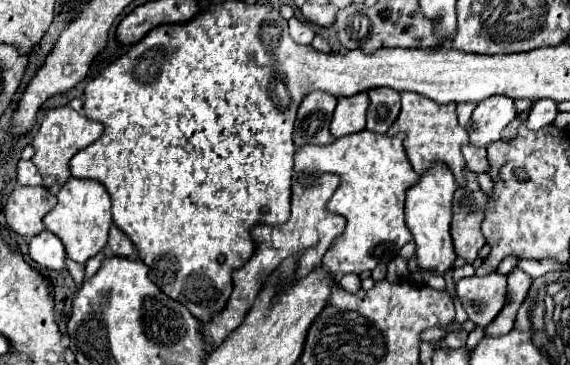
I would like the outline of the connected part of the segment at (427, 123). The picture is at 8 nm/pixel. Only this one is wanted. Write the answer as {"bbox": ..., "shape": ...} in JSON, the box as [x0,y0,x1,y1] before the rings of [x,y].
{"bbox":[388,93,468,187],"shape":[[[400,93],[400,103],[402,103],[402,109],[400,109],[400,115],[398,119],[394,121],[394,125],[390,127],[388,135],[396,135],[396,133],[406,133],[406,139],[404,139],[404,149],[406,149],[406,155],[414,167],[416,173],[424,173],[434,161],[442,161],[446,163],[452,173],[456,175],[458,179],[458,185],[464,187],[464,175],[462,175],[462,169],[466,167],[464,161],[462,161],[462,153],[460,153],[460,147],[464,143],[468,143],[468,133],[464,127],[460,127],[458,123],[458,117],[456,117],[456,105],[450,103],[450,105],[438,105],[418,93]]]}

